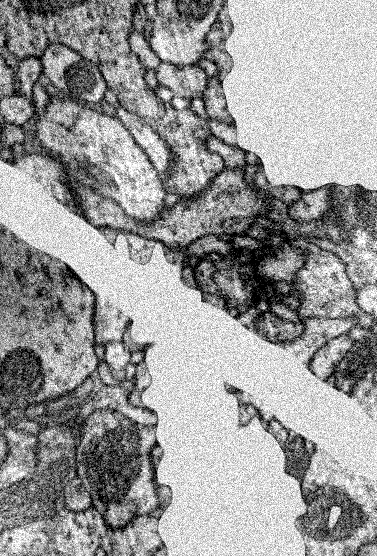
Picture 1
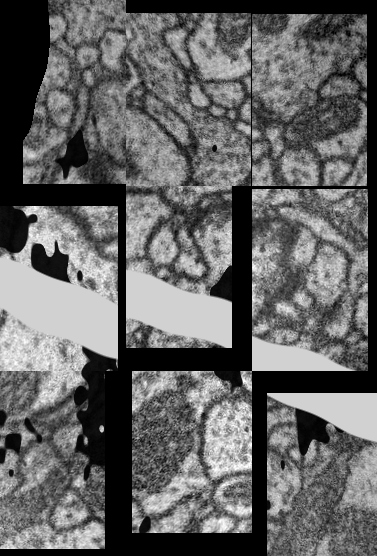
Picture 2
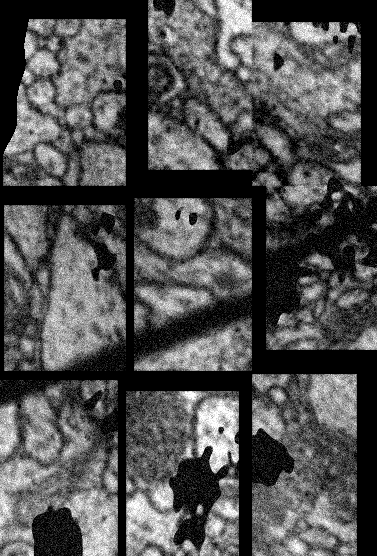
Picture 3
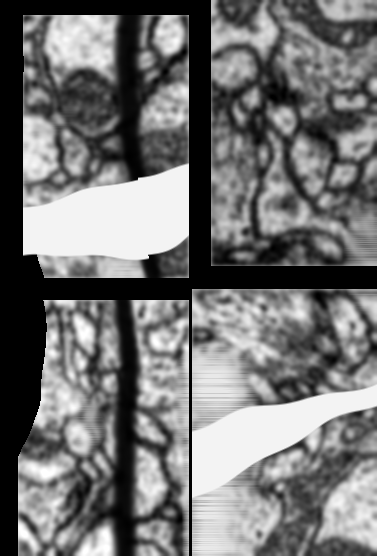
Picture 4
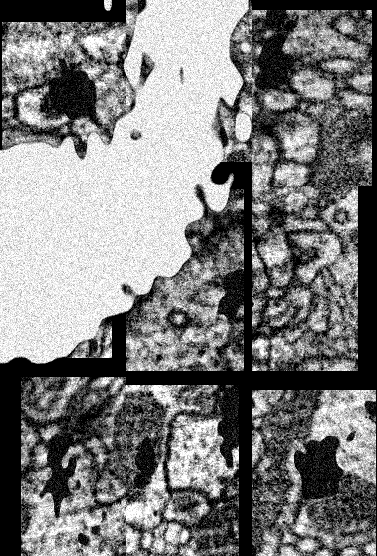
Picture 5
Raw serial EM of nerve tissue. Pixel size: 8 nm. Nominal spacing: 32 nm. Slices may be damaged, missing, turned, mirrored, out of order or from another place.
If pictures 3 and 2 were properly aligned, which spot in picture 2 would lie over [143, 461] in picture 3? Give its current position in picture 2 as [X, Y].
[138, 471]

